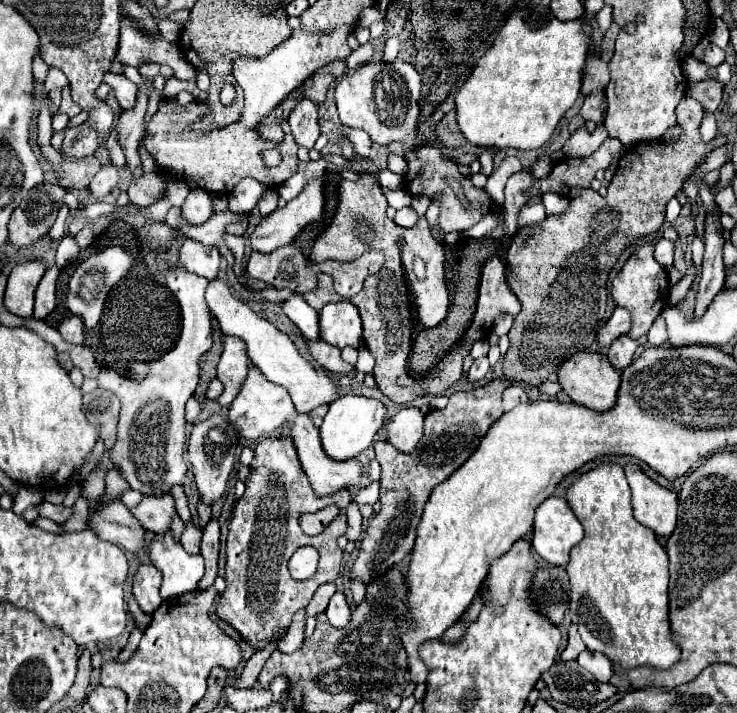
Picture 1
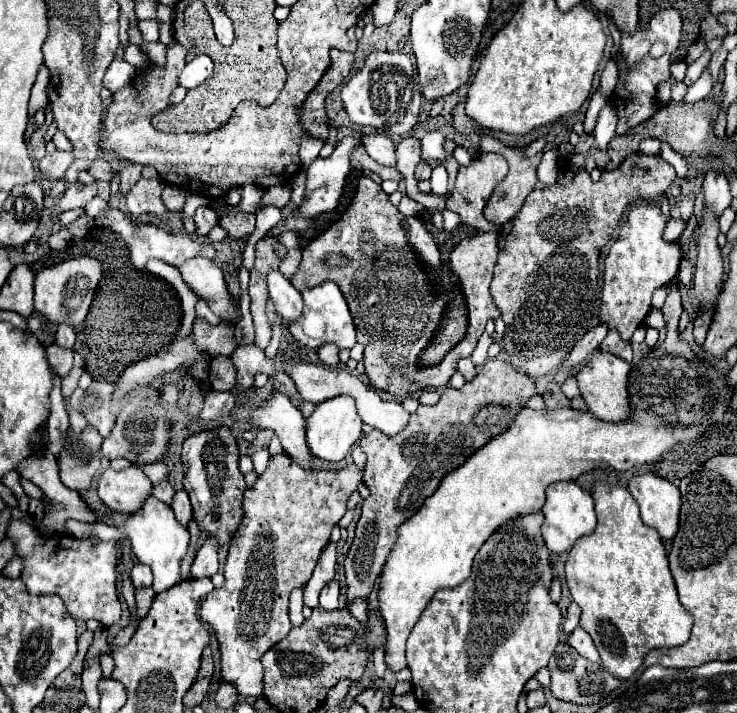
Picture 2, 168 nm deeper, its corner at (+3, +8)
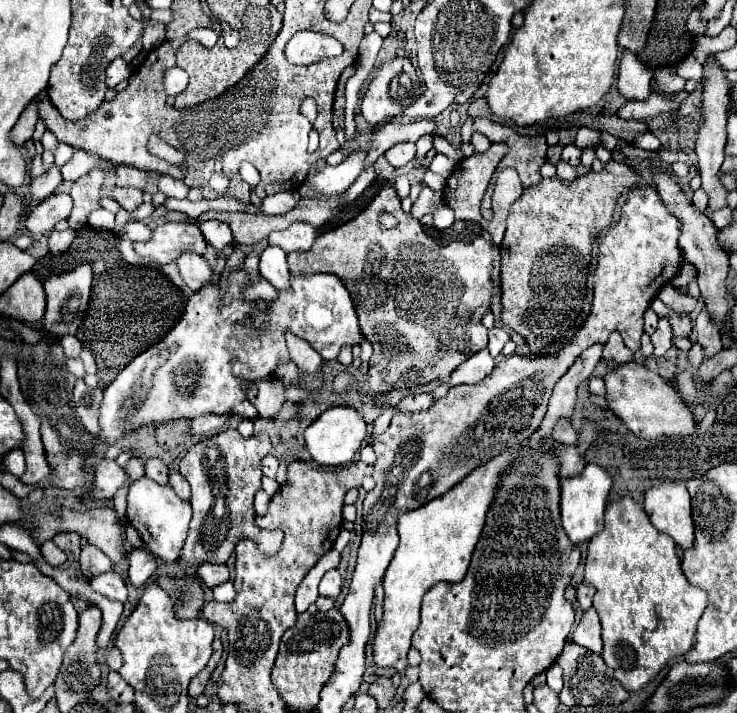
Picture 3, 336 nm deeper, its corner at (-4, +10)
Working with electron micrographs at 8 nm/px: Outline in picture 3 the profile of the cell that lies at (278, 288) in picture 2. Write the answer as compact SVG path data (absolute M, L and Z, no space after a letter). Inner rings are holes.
M266 245L260 255L260 275L276 289L288 289L290 271L286 265L286 253L276 245Z

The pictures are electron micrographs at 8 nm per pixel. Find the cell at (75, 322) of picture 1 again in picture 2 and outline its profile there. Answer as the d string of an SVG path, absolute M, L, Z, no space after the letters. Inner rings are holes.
M61 323L55 337L57 337L57 339L55 339L57 345L61 345L61 347L65 347L65 349L73 349L73 345L75 345L75 331L73 331L71 325Z

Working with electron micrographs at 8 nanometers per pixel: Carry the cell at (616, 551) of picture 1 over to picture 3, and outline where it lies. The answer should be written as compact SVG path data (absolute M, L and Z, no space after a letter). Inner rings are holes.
M622 497L620 501L610 503L606 507L604 521L604 529L590 539L584 581L596 587L594 605L602 623L604 663L614 671L614 677L626 691L640 691L666 667L670 659L682 657L694 645L696 625L706 609L706 591L684 577L676 555L676 543L652 527L644 509L632 497Z

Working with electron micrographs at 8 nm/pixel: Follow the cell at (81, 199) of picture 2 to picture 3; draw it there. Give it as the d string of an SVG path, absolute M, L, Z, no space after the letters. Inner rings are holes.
M52 193L40 201L24 219L24 227L34 235L44 235L54 229L54 225L66 219L72 211L72 199L68 193Z

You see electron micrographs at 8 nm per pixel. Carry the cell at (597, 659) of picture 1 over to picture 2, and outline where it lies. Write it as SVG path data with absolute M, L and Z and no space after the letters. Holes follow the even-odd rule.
M577 627L577 629L573 631L573 637L569 637L567 643L569 643L581 657L585 657L587 661L591 661L591 663L601 663L599 653L597 653L597 647L593 645L591 637L589 637L581 627Z

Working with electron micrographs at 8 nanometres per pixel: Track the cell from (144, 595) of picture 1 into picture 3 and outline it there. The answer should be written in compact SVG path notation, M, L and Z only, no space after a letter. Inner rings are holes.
M130 549L128 563L130 563L128 575L130 575L130 583L134 587L146 585L146 581L154 575L154 571L158 567L156 557L146 549Z

